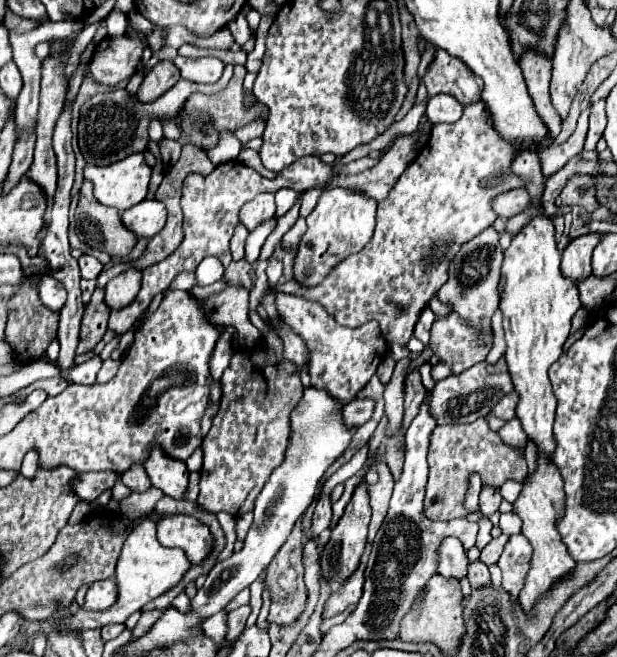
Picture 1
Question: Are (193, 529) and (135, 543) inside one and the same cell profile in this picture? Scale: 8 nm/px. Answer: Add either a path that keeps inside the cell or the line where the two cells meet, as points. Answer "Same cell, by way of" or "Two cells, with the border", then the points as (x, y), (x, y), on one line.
Two cells, with the border (157, 523), (158, 542), (168, 548), (183, 550), (186, 558), (193, 565)

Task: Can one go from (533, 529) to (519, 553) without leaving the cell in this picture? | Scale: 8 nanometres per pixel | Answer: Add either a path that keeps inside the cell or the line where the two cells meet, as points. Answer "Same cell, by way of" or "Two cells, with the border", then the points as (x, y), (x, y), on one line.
Two cells, with the border (519, 605), (519, 597), (523, 590), (527, 573), (530, 571), (531, 557), (533, 556), (533, 548), (530, 542), (521, 533)

